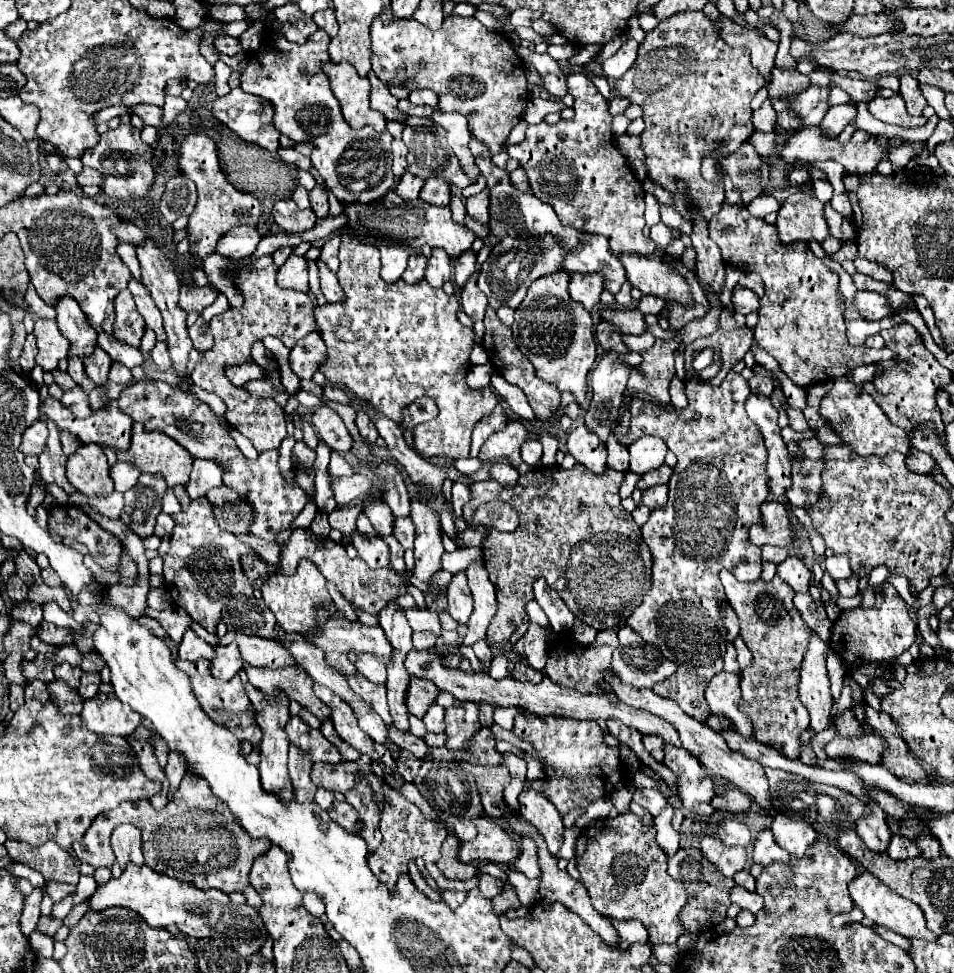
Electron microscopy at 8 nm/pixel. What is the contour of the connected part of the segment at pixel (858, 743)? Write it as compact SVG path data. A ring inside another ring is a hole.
M866 733L860 739L834 739L832 743L826 745L826 753L832 759L852 757L856 761L870 763L870 765L878 765L880 755L884 755L886 749L888 743L884 743L884 739L880 739L874 733Z

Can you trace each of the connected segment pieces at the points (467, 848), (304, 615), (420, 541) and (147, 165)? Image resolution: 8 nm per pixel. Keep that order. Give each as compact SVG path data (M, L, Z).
M478 817L474 825L478 829L478 835L472 841L462 843L460 847L462 863L474 863L474 861L510 863L520 855L520 845L494 819Z
M300 561L298 571L290 577L272 575L272 579L268 579L268 583L262 587L262 597L270 611L276 615L278 625L288 633L310 635L312 629L324 625L326 619L336 613L336 605L326 589L326 579L312 561Z
M412 501L410 517L418 533L414 541L414 557L416 557L414 577L428 583L432 573L440 571L440 557L444 553L440 517L438 511L424 501Z
M122 123L118 129L110 129L104 135L100 135L100 143L82 155L82 163L92 169L98 169L102 177L108 179L110 185L102 185L102 191L104 195L116 201L146 199L154 185L156 171L152 167L152 147L142 143L140 129L136 129L130 123Z

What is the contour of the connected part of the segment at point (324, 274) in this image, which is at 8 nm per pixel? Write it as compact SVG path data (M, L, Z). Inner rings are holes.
M318 259L316 261L318 271L320 271L320 291L326 297L328 303L340 303L344 299L344 291L336 279L336 275Z

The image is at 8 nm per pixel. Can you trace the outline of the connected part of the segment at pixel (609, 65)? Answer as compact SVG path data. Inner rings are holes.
M628 39L628 41L618 49L618 53L616 53L612 59L604 61L604 65L602 65L604 75L606 75L610 81L620 79L620 77L634 65L634 61L636 61L636 51L638 51L638 43L636 43L634 39Z

